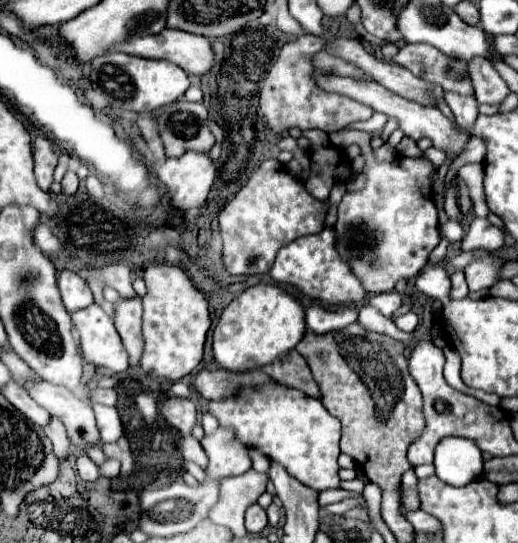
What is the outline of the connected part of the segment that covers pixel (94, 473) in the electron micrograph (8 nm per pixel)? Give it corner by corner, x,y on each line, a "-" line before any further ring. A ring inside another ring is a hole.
82,453
76,463
78,463
78,475
82,477
82,481
96,481
100,477
100,469
90,461
86,453

